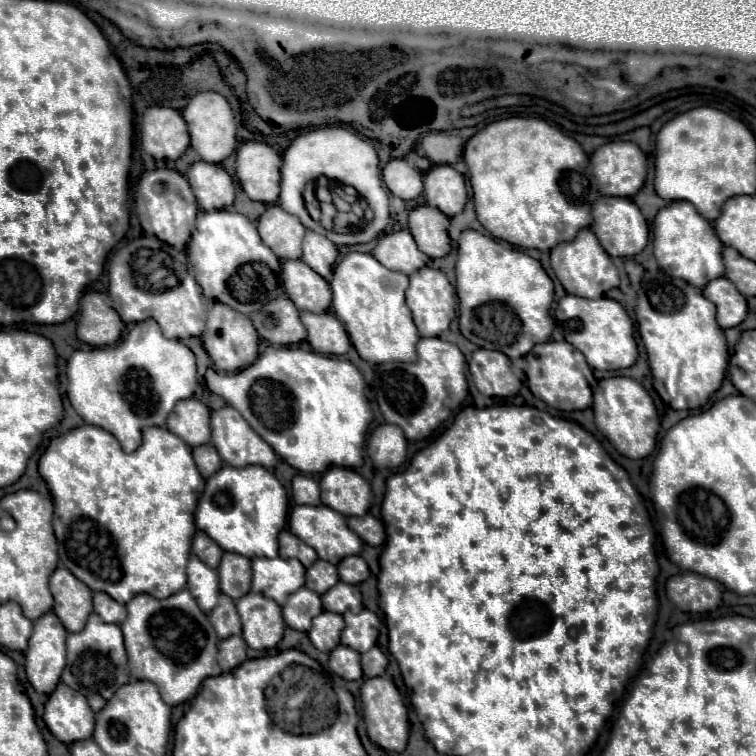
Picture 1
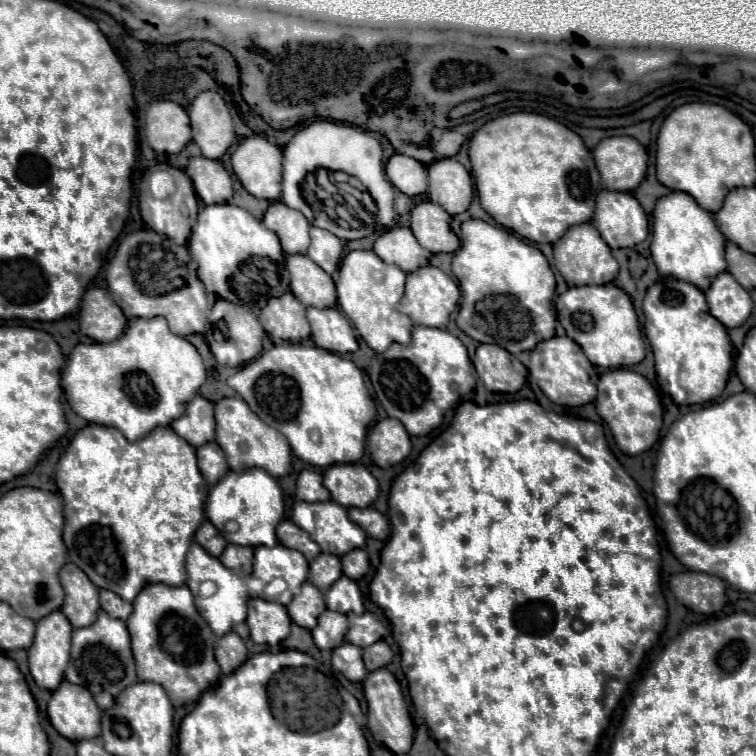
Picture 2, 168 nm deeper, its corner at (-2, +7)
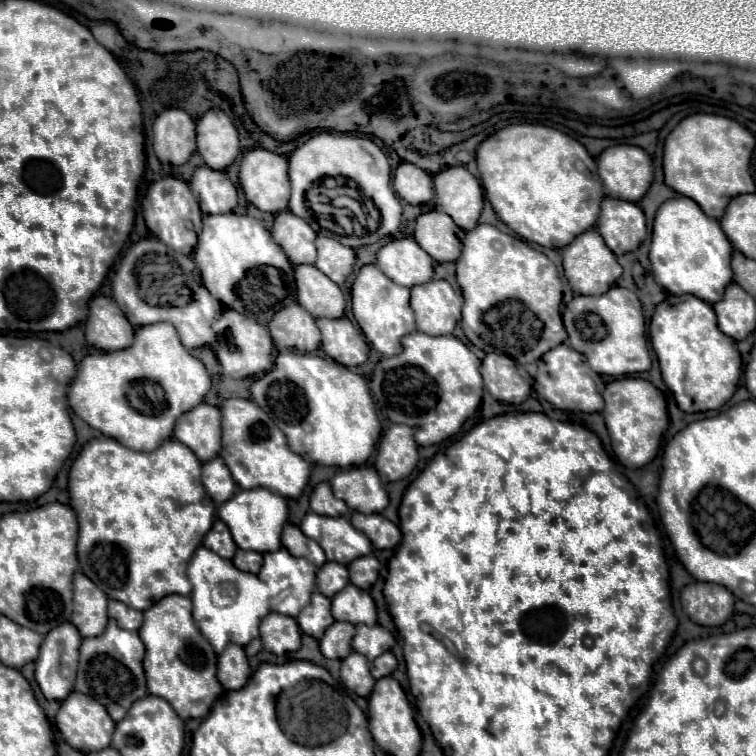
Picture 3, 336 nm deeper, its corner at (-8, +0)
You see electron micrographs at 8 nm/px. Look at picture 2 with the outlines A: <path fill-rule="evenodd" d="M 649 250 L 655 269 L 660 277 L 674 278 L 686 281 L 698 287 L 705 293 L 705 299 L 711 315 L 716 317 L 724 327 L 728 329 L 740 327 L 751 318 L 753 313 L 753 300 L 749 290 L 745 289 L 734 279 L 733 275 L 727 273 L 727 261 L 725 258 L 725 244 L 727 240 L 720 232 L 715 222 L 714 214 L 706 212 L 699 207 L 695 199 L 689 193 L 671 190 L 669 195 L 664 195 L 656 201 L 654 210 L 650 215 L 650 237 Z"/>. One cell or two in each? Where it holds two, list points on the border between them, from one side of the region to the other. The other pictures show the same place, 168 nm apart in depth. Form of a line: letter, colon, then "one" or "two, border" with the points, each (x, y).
A: two, border (726, 272), (720, 272), (707, 289), (703, 291)

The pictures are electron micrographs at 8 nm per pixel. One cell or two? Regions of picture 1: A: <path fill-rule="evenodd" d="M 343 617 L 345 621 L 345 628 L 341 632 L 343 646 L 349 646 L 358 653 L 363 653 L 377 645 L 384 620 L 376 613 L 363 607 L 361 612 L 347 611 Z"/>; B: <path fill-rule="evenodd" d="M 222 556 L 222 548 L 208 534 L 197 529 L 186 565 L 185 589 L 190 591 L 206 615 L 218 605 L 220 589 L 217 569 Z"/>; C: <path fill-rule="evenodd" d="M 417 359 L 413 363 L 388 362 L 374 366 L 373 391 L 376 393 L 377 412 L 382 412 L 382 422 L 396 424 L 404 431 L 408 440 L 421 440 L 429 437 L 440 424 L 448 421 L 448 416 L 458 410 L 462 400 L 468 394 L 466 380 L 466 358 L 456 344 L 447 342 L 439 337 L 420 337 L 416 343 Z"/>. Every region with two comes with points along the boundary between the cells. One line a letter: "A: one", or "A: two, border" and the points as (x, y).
A: one
B: two, border (191, 553), (194, 553), (207, 565), (216, 570)
C: one

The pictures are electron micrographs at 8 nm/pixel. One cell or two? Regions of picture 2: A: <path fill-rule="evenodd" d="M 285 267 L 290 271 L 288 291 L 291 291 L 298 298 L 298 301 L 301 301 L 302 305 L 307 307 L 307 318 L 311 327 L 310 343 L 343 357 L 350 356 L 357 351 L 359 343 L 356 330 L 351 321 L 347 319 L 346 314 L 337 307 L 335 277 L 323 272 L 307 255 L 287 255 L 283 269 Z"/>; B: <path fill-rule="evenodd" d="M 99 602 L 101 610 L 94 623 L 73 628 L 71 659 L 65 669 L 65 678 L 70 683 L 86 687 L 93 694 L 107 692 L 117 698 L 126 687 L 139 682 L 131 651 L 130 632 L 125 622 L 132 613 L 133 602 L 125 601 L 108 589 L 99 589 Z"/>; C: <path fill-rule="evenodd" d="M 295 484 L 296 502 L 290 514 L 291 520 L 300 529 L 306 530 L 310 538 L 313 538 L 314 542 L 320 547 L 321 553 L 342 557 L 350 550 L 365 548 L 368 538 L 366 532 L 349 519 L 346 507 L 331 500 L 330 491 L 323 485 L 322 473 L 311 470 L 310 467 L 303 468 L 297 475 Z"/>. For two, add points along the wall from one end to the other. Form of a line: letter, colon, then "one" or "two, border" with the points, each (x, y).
A: two, border (336, 306), (327, 308), (310, 306), (307, 308)
B: two, border (101, 610), (105, 610), (114, 618), (120, 618), (124, 622)
C: two, border (296, 499), (308, 501), (330, 500)

